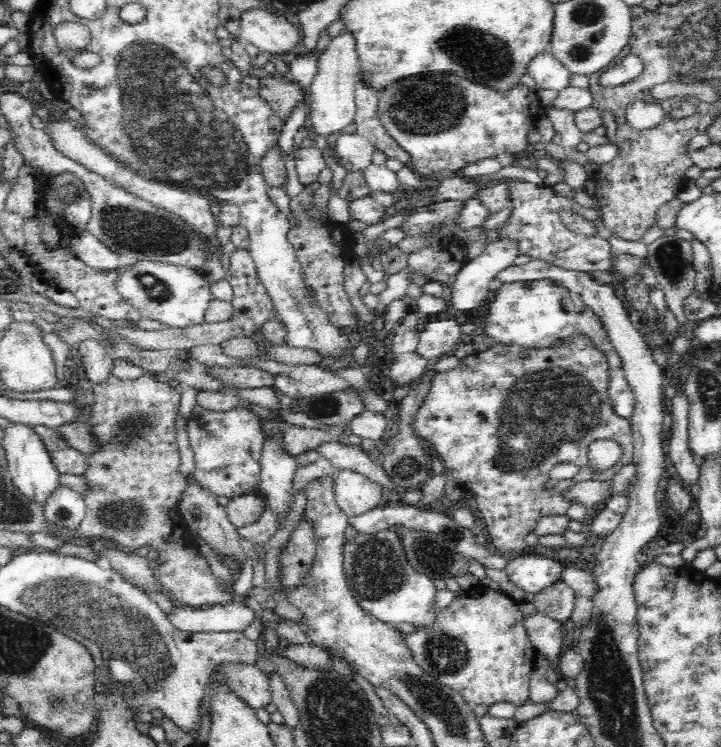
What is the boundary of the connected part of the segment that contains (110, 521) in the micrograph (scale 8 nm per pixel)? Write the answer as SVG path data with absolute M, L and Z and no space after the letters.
M112 373L103 382L93 384L91 387L92 393L95 395L96 402L90 408L86 408L86 423L92 427L94 435L98 437L98 441L102 443L102 451L99 451L96 455L91 455L91 468L90 471L84 475L88 477L90 481L90 490L88 494L84 494L84 500L87 506L85 517L80 522L79 527L76 529L79 540L81 544L92 545L91 540L94 539L96 542L102 539L110 539L114 545L124 547L125 550L133 550L135 548L149 546L151 550L151 556L160 560L160 565L158 570L155 572L155 577L157 578L159 584L162 586L162 591L167 593L173 601L179 606L190 606L192 608L206 608L214 604L234 604L235 601L230 593L227 593L218 586L216 583L216 577L212 574L212 571L206 561L206 558L201 554L200 549L194 548L194 544L190 544L190 547L184 545L184 540L182 534L187 528L187 524L181 519L177 509L177 502L180 493L184 490L186 477L183 476L179 471L180 466L180 452L178 448L178 443L176 442L176 414L178 414L180 402L181 402L181 392L176 388L170 386L170 384L158 382L148 373L138 378L138 380L122 380L122 378L117 378Z

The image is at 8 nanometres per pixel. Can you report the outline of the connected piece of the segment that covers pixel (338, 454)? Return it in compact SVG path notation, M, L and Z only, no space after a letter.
M328 442L318 446L317 450L339 470L351 469L353 472L369 477L372 482L382 485L386 490L398 489L382 464L379 461L376 462L375 457L364 451L362 445L344 446L337 442Z

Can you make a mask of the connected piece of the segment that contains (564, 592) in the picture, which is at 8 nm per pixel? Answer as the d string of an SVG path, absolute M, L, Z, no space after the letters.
M562 580L535 594L533 603L538 612L564 624L571 618L575 606L575 592Z

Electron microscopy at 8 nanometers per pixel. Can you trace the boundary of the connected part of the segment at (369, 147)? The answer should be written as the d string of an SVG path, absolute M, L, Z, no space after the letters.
M340 134L336 140L337 156L342 158L344 164L354 165L359 169L372 164L372 153L375 146L363 136L355 134Z

